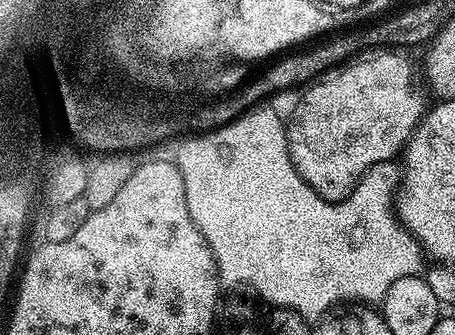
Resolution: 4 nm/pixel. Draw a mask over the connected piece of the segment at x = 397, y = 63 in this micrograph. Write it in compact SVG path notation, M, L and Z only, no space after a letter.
M368 50L363 54L357 55L355 58L339 65L335 70L329 71L327 74L319 77L311 86L303 89L304 97L300 100L300 105L296 108L296 113L292 116L292 121L287 121L288 129L288 149L290 156L294 162L294 166L298 170L298 174L302 174L302 178L313 188L314 191L324 200L339 202L345 200L347 196L352 195L360 179L367 174L375 164L386 164L395 161L397 157L403 153L408 147L408 139L416 133L416 127L426 115L426 103L424 104L424 88L416 81L416 68L403 56L400 50Z

